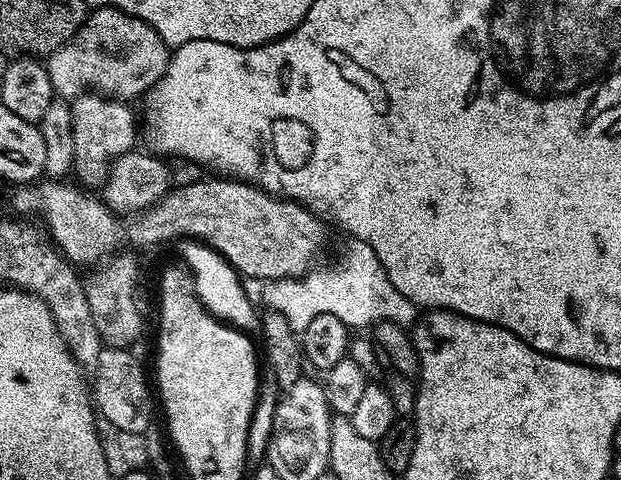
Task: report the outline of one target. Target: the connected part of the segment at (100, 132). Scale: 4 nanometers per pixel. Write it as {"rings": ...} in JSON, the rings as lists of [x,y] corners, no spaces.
{"rings":[[[87,92],[73,99],[70,107],[74,117],[72,140],[76,140],[73,173],[78,174],[77,181],[83,187],[101,187],[105,183],[106,175],[110,172],[110,163],[119,154],[127,154],[129,150],[135,149],[134,114],[126,106],[129,105],[125,101],[108,98],[105,94],[97,92]]]}

